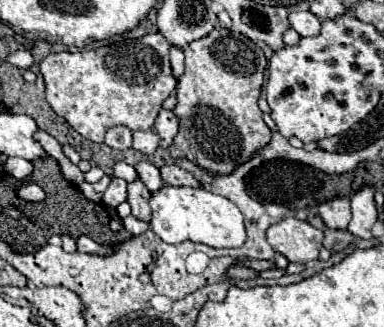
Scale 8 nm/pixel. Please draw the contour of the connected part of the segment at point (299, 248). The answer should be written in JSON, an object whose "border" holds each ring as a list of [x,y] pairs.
{"border":[[[287,217],[267,229],[269,245],[293,263],[309,263],[319,257],[323,231],[297,217]]]}

